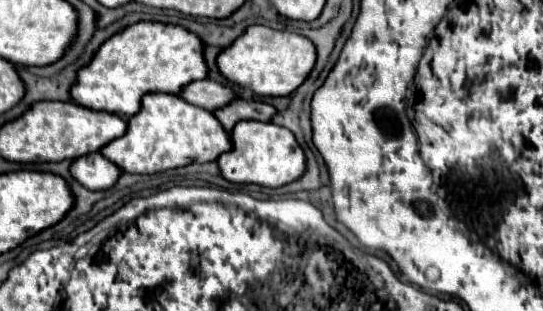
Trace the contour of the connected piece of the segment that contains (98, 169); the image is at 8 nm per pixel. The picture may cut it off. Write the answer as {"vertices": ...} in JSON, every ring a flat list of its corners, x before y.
{"vertices":[[90,153,74,159,70,165,70,173,82,187,100,191,110,189,122,171,114,163,108,163,108,159,104,159,100,153]]}

